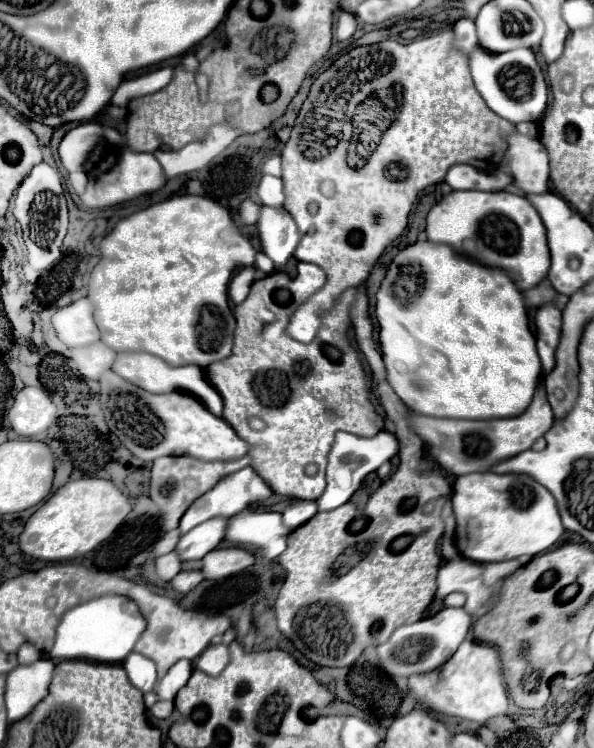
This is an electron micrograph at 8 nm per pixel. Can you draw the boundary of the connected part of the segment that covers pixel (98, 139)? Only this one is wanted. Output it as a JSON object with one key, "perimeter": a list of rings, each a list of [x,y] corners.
{"perimeter":[[[82,123],[70,129],[60,143],[60,161],[68,171],[84,171],[92,149],[104,143],[104,129],[98,123]]]}

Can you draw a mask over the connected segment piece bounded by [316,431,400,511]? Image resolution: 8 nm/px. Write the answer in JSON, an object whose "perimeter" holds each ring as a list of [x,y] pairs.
{"perimeter":[[[338,431],[336,433],[336,441],[334,447],[330,451],[330,463],[328,463],[328,473],[326,473],[326,489],[320,495],[318,503],[318,511],[332,511],[344,503],[350,501],[350,497],[360,489],[364,477],[372,471],[378,471],[378,467],[386,461],[390,461],[394,455],[398,455],[400,451],[400,443],[396,439],[394,433],[388,431],[380,431],[376,437],[364,439],[364,437],[356,437],[352,433],[346,431]]]}

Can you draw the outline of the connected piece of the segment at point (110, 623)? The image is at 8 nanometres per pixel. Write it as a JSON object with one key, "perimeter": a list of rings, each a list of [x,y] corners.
{"perimeter":[[[102,595],[100,599],[84,601],[62,615],[62,621],[56,629],[78,631],[78,645],[82,645],[82,657],[100,663],[122,663],[126,655],[134,649],[136,641],[144,633],[146,619],[142,611],[132,603],[132,599],[122,595]]]}

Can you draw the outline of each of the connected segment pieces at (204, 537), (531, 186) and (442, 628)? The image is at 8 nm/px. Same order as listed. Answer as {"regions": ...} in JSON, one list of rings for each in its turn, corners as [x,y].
{"regions":[[[[208,519],[208,523],[200,523],[186,535],[182,535],[176,551],[182,561],[202,559],[206,553],[216,549],[226,535],[228,519]]],[[[522,133],[510,135],[504,161],[508,161],[514,185],[526,195],[542,195],[548,191],[548,153],[538,139]]],[[[446,607],[434,617],[400,627],[392,633],[392,637],[386,643],[378,645],[376,649],[382,669],[390,675],[402,675],[402,677],[410,677],[414,673],[428,673],[446,663],[446,659],[454,655],[454,651],[470,631],[470,625],[472,625],[470,613],[466,613],[462,607]]]]}

